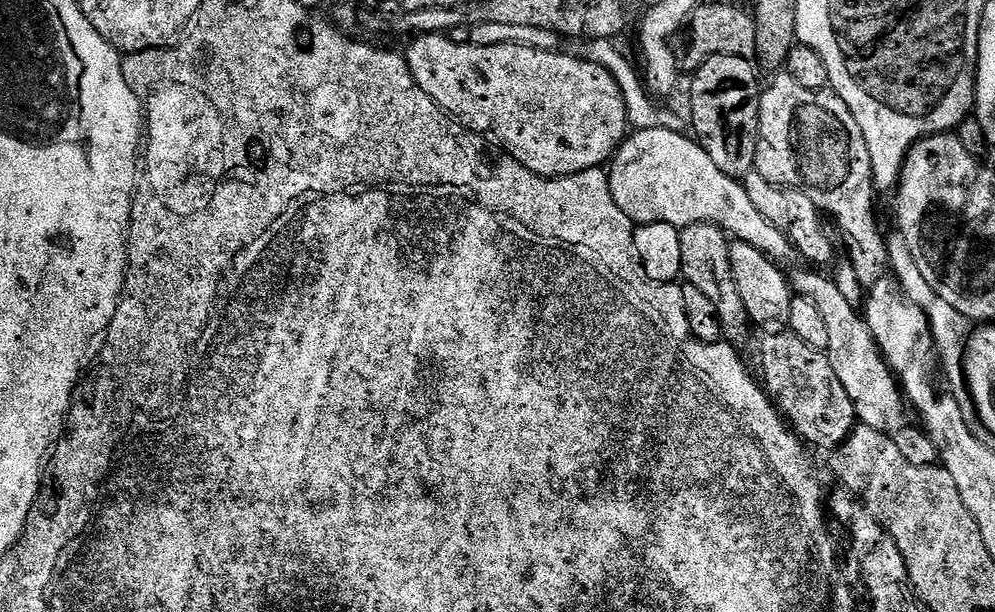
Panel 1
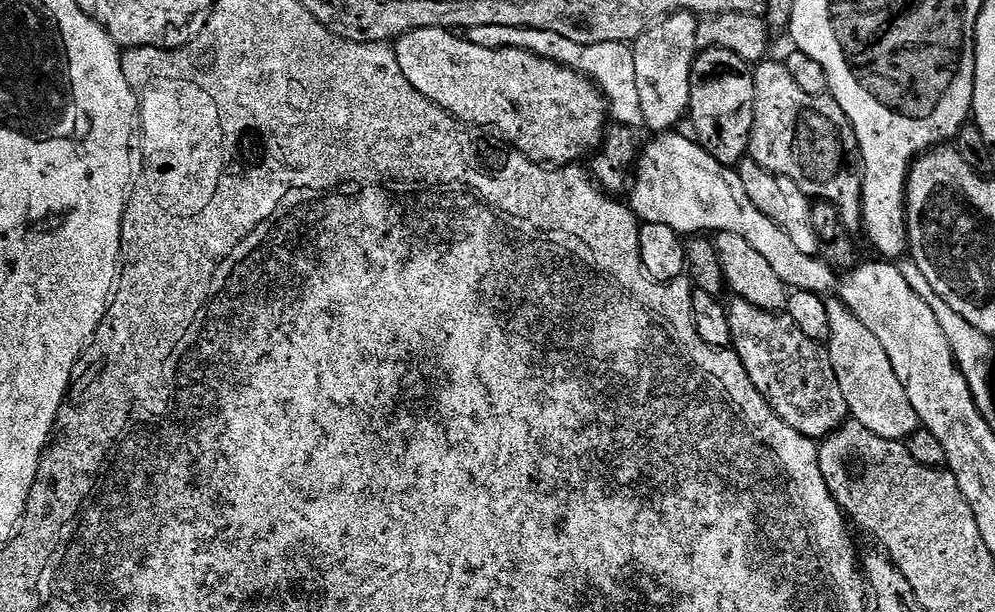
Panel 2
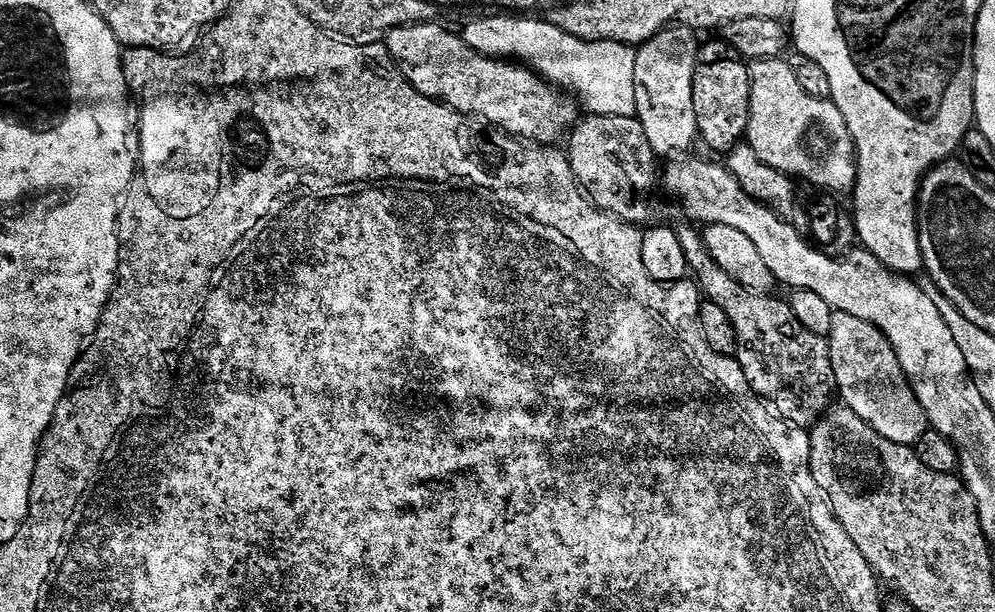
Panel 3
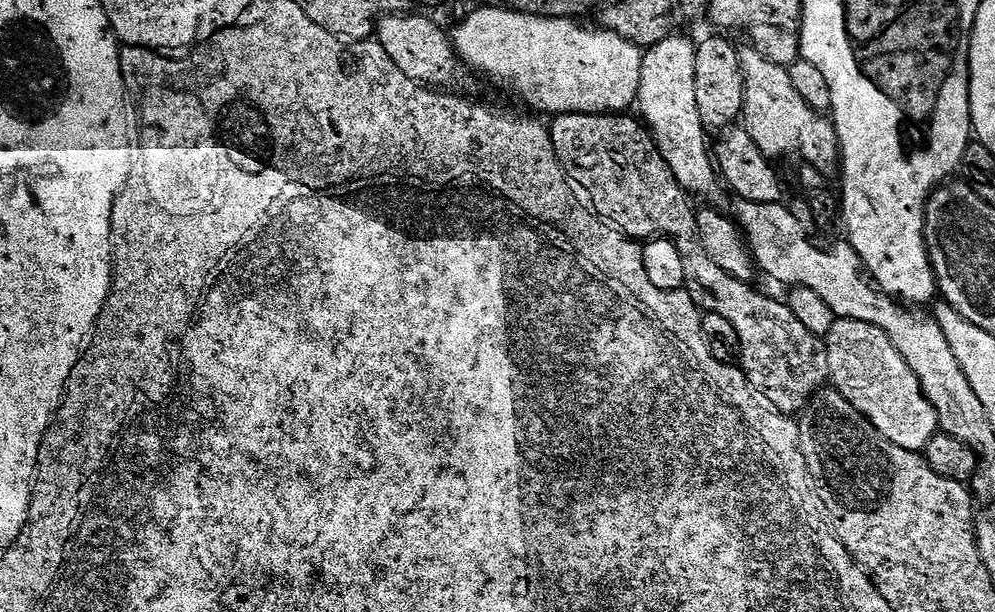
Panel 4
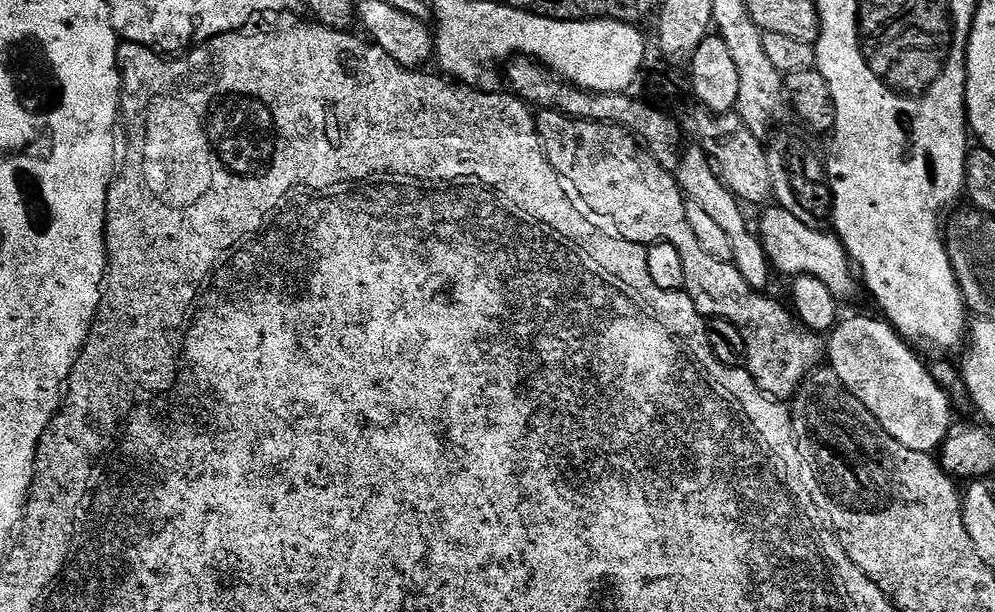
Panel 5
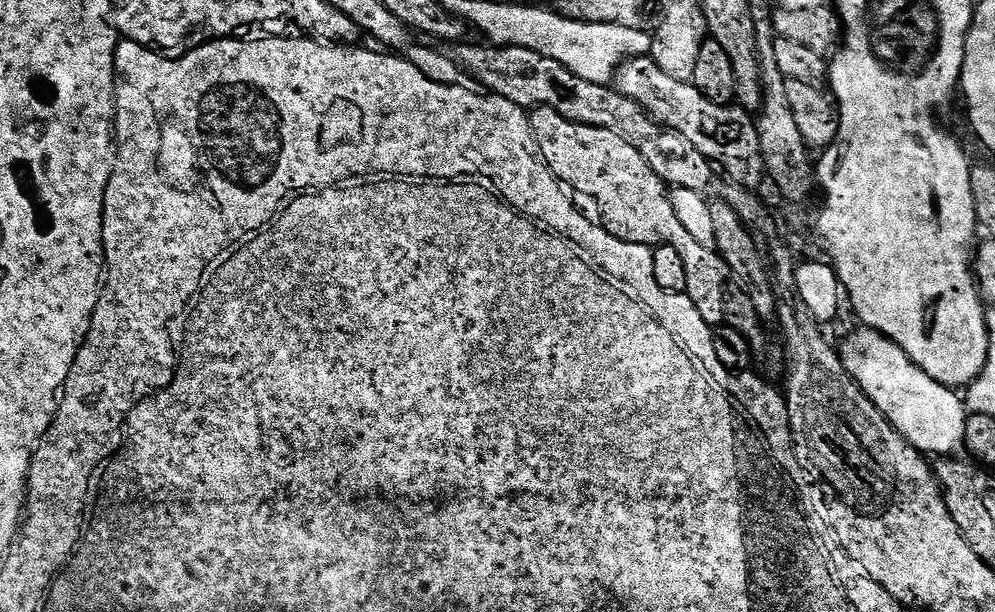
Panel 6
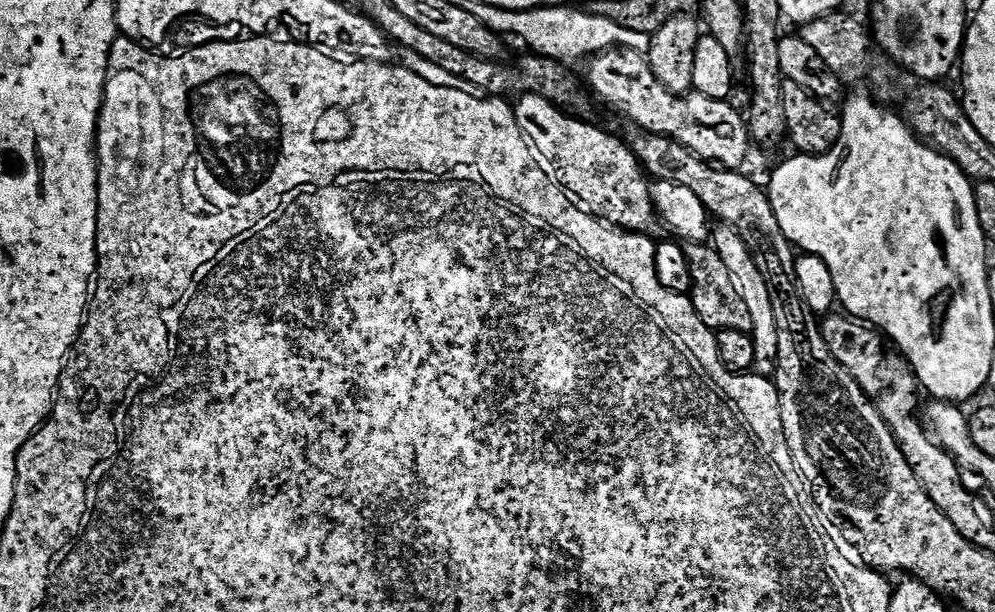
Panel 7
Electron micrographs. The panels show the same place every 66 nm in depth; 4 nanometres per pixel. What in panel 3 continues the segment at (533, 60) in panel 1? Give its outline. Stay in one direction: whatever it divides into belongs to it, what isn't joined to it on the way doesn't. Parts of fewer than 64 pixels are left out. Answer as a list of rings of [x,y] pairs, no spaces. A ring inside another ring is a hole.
[[[440,22],[398,26],[386,33],[386,47],[392,55],[392,61],[396,63],[400,73],[408,79],[410,86],[414,86],[414,90],[426,94],[426,98],[448,104],[466,117],[475,118],[493,129],[507,132],[509,136],[515,136],[536,146],[556,146],[578,123],[578,115],[576,116],[578,104],[571,95],[557,90],[538,73],[525,68],[519,62],[495,60],[492,56],[483,56],[470,50],[463,35],[456,33],[455,36],[454,33],[447,32]]]

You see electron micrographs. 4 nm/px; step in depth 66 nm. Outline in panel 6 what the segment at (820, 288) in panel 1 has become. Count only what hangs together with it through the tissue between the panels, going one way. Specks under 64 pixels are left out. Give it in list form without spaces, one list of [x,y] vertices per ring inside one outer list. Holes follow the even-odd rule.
[[[863,326],[857,329],[857,332],[852,332],[845,338],[844,345],[839,345],[840,361],[853,382],[864,391],[866,398],[870,398],[876,409],[892,423],[893,430],[913,448],[929,457],[952,458],[963,453],[966,422],[970,413],[961,393],[930,378],[930,374],[923,372],[889,336]]]

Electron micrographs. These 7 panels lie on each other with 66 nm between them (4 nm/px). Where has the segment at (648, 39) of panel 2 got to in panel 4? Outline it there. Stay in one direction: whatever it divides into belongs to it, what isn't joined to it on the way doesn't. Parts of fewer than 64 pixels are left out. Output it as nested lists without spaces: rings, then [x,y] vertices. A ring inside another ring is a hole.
[[[673,34],[658,42],[653,48],[643,53],[642,72],[640,74],[640,95],[638,97],[639,115],[643,123],[647,125],[652,133],[652,139],[656,141],[662,158],[666,158],[666,166],[678,178],[689,195],[706,196],[711,205],[719,205],[724,191],[721,179],[718,177],[718,168],[710,155],[710,140],[706,135],[706,129],[702,118],[698,114],[698,98],[694,98],[694,62],[696,61],[696,44],[688,41],[686,37]]]

